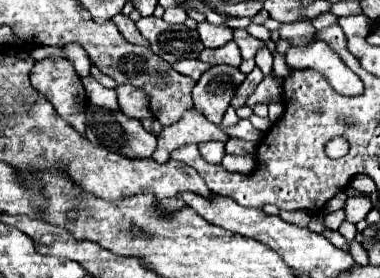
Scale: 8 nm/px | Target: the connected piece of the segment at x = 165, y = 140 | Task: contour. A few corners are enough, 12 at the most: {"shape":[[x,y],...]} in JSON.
{"shape":[[196,109],[162,127],[156,163],[188,143],[228,141],[214,123]]}

